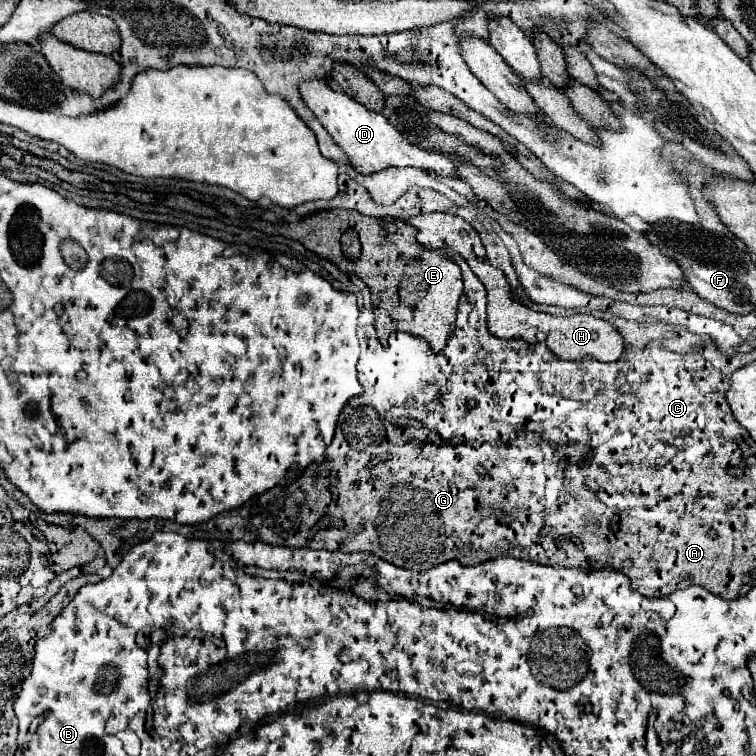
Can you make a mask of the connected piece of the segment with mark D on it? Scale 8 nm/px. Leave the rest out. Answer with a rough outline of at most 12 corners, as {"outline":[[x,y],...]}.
{"outline":[[323,80],[301,98],[359,174],[389,166],[459,178],[381,114]]}

